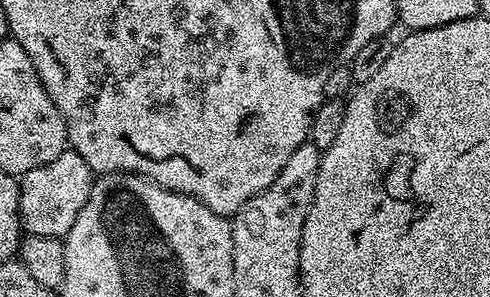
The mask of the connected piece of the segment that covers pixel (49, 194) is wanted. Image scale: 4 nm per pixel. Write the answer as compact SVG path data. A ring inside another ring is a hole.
M71 148L50 160L50 164L42 164L42 168L26 172L19 179L21 227L34 236L63 239L70 228L74 228L74 220L78 220L78 212L82 212L90 196L93 181L94 175L86 160Z

